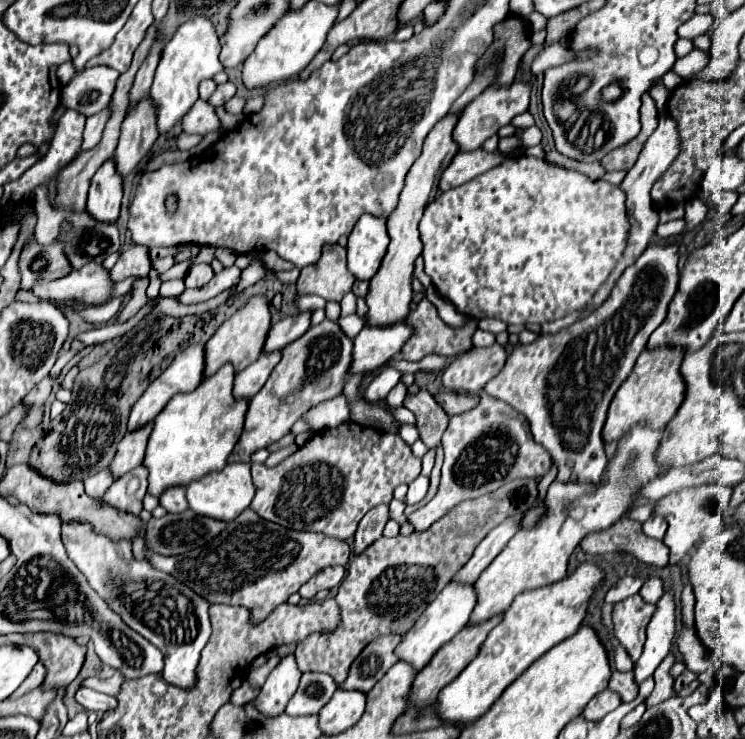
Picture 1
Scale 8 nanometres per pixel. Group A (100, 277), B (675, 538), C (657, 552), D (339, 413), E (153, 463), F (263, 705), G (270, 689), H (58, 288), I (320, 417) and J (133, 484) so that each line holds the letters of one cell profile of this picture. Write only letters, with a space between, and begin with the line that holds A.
A H
B
C
D I
E
F G
J

